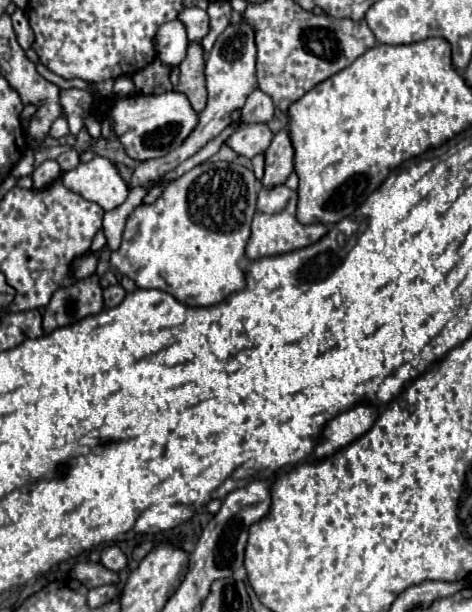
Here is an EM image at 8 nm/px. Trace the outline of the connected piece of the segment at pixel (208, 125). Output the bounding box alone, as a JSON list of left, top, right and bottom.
[132,21,258,187]

